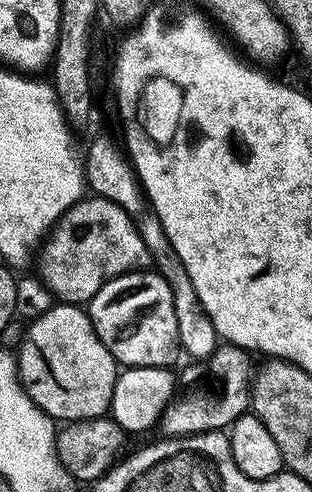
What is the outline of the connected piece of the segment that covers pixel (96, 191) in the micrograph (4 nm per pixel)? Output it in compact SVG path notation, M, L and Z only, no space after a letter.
M96 139L89 145L88 155L86 151L84 159L84 178L87 186L93 196L117 203L136 223L142 241L152 254L152 263L174 293L174 317L178 317L178 337L183 354L207 361L218 346L214 321L210 321L202 301L198 301L198 293L194 293L194 281L190 281L190 273L186 273L186 265L182 265L178 253L174 253L174 245L170 245L162 229L162 221L158 221L158 217L152 211L152 206L148 204L144 190L140 188L140 180L136 178L128 157L117 144L116 147L108 139Z

